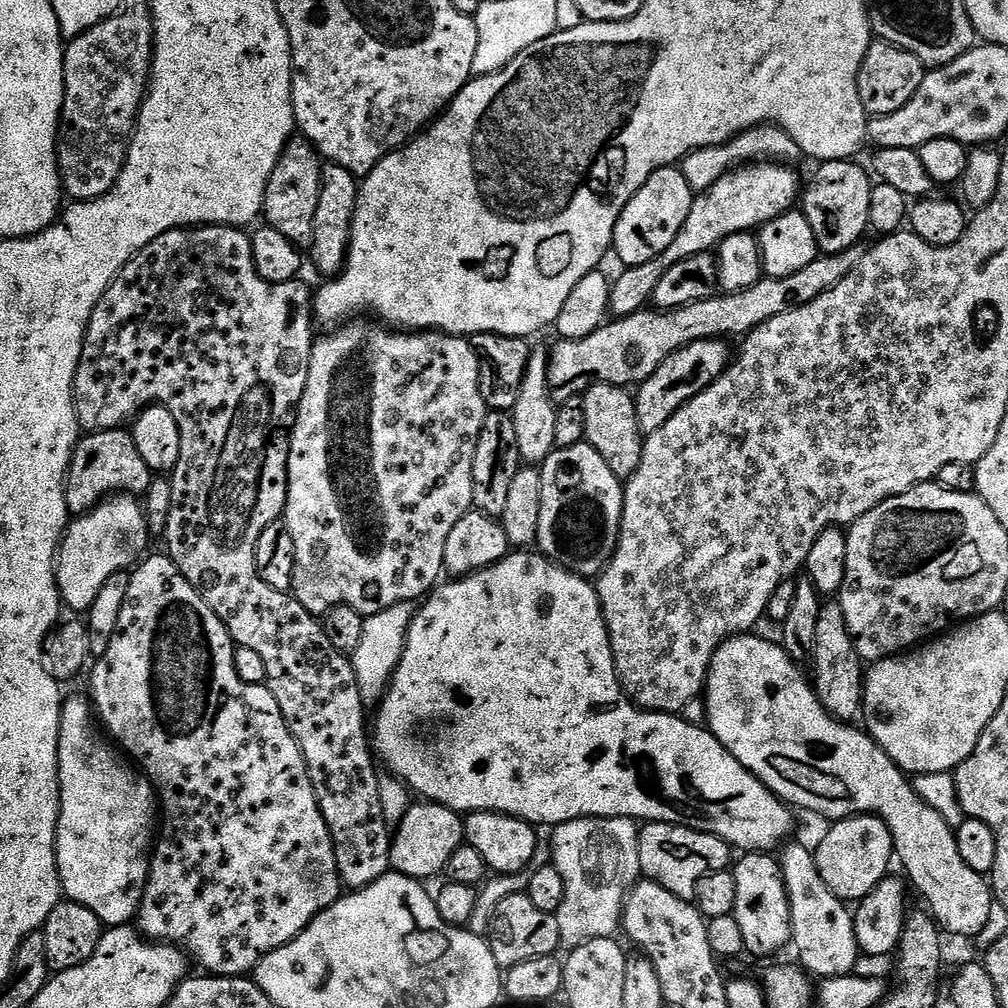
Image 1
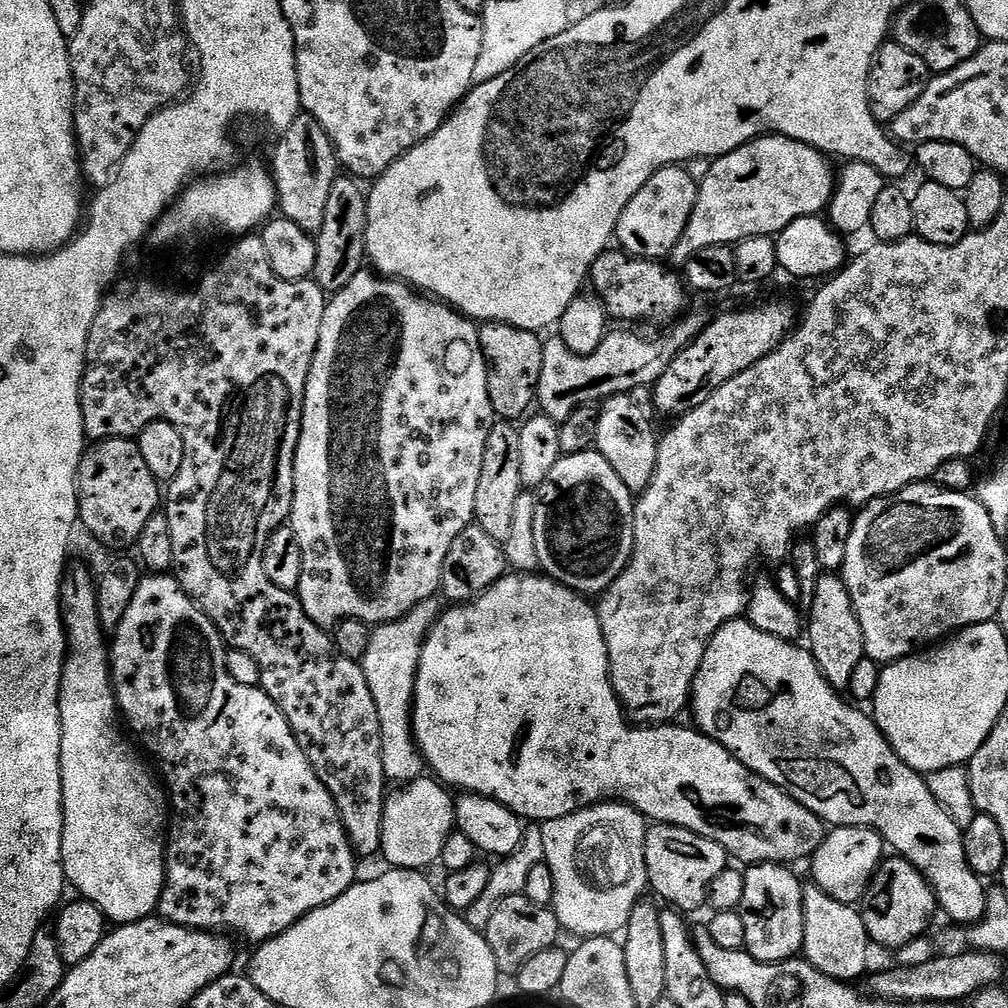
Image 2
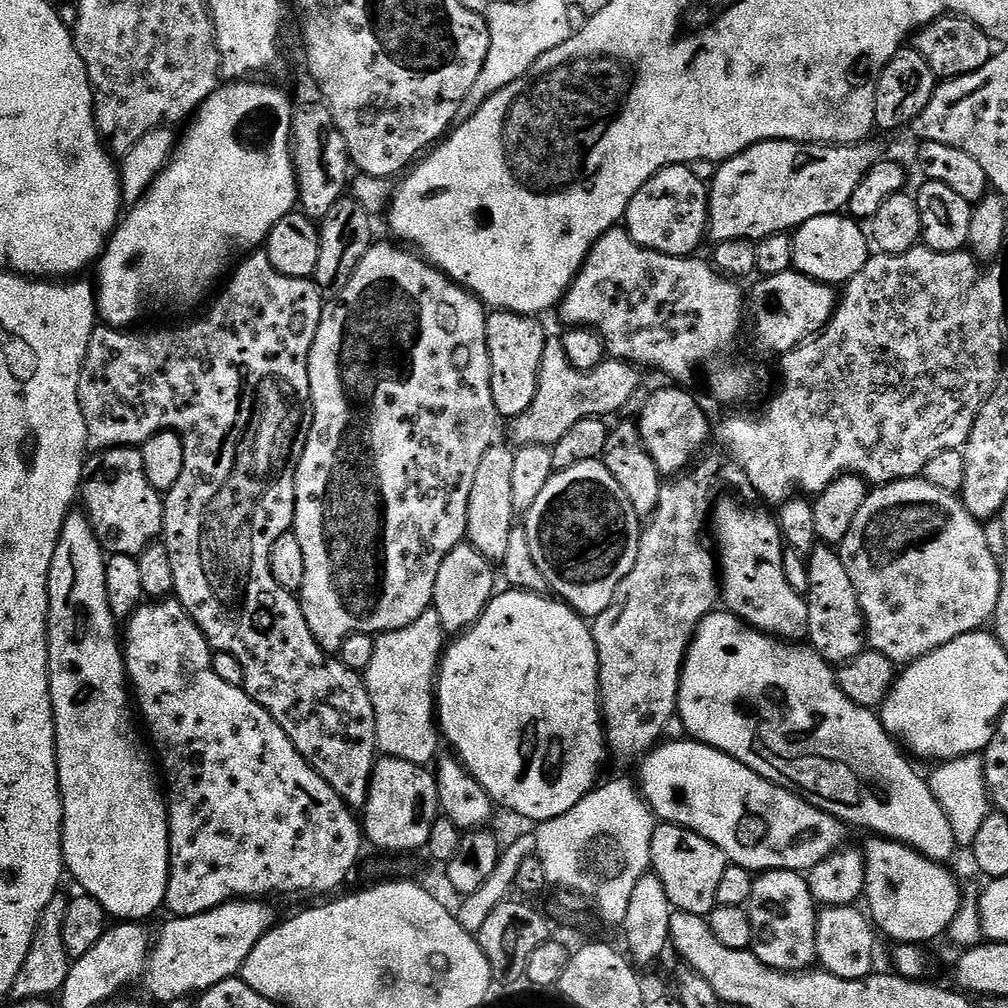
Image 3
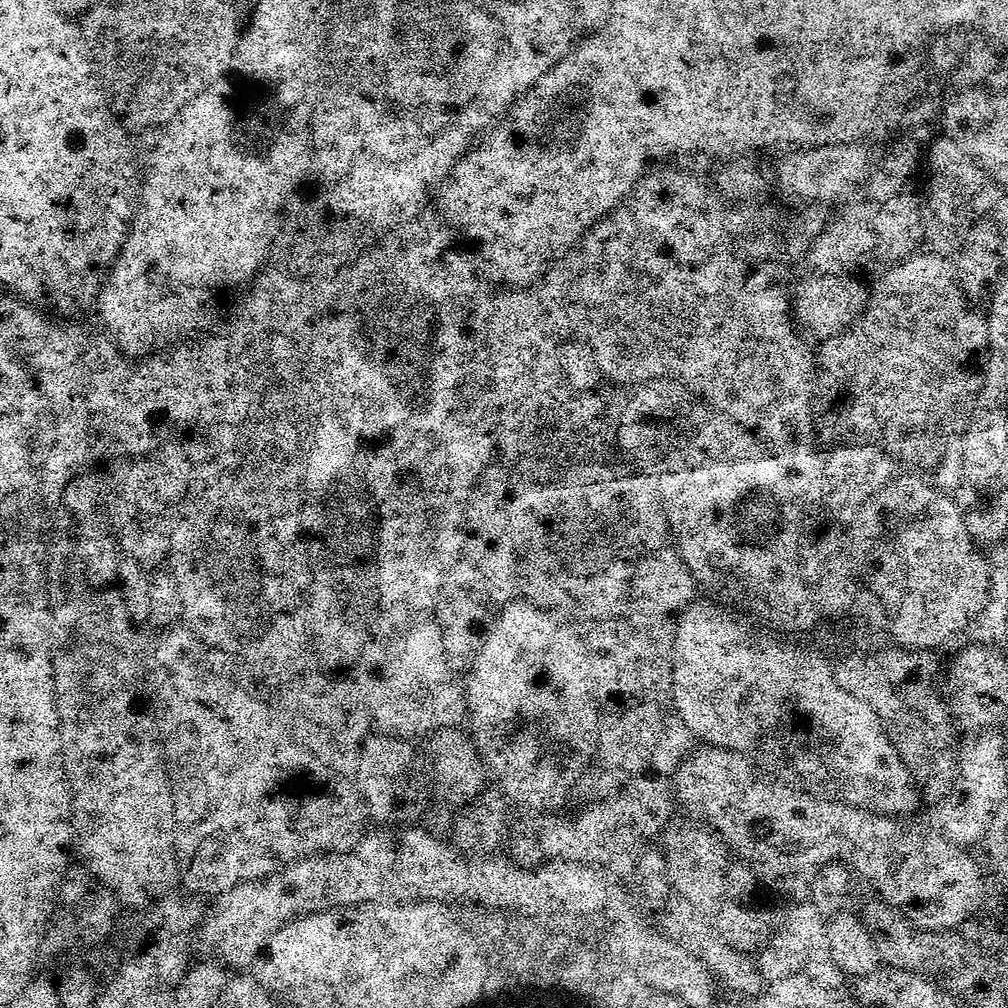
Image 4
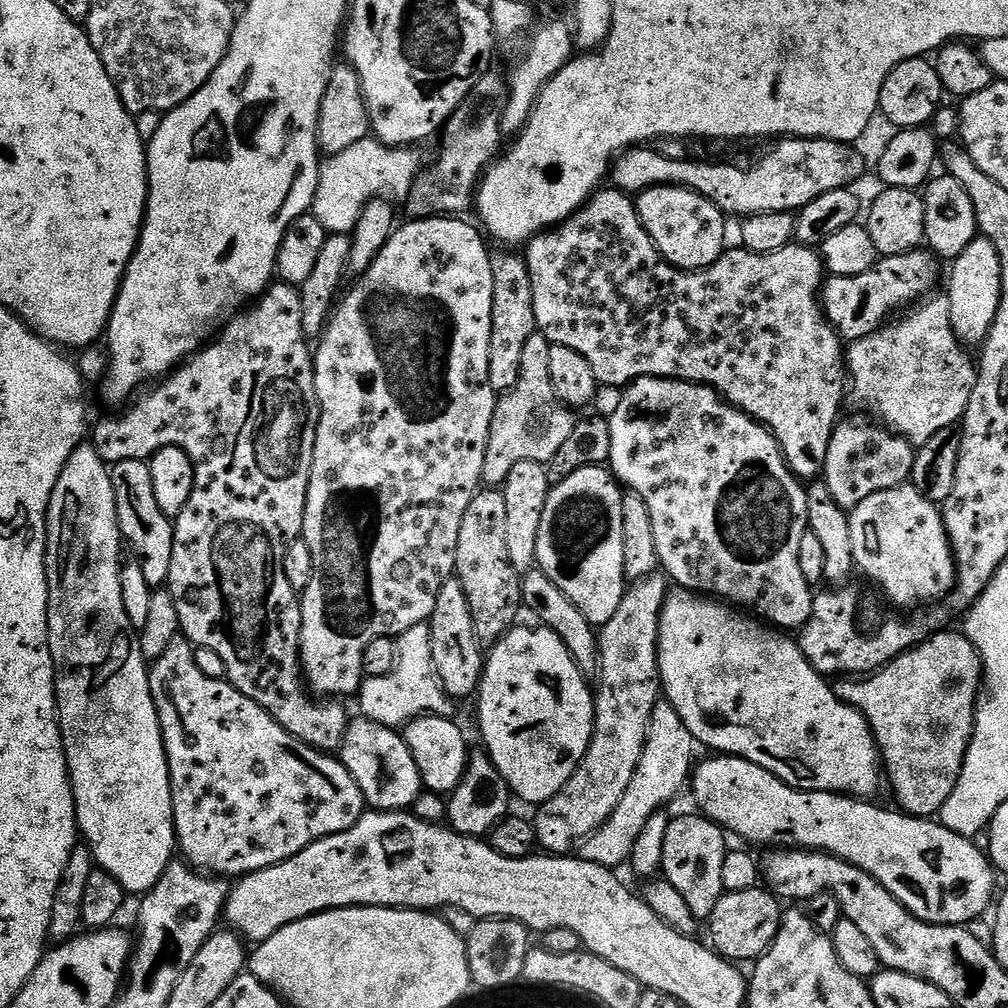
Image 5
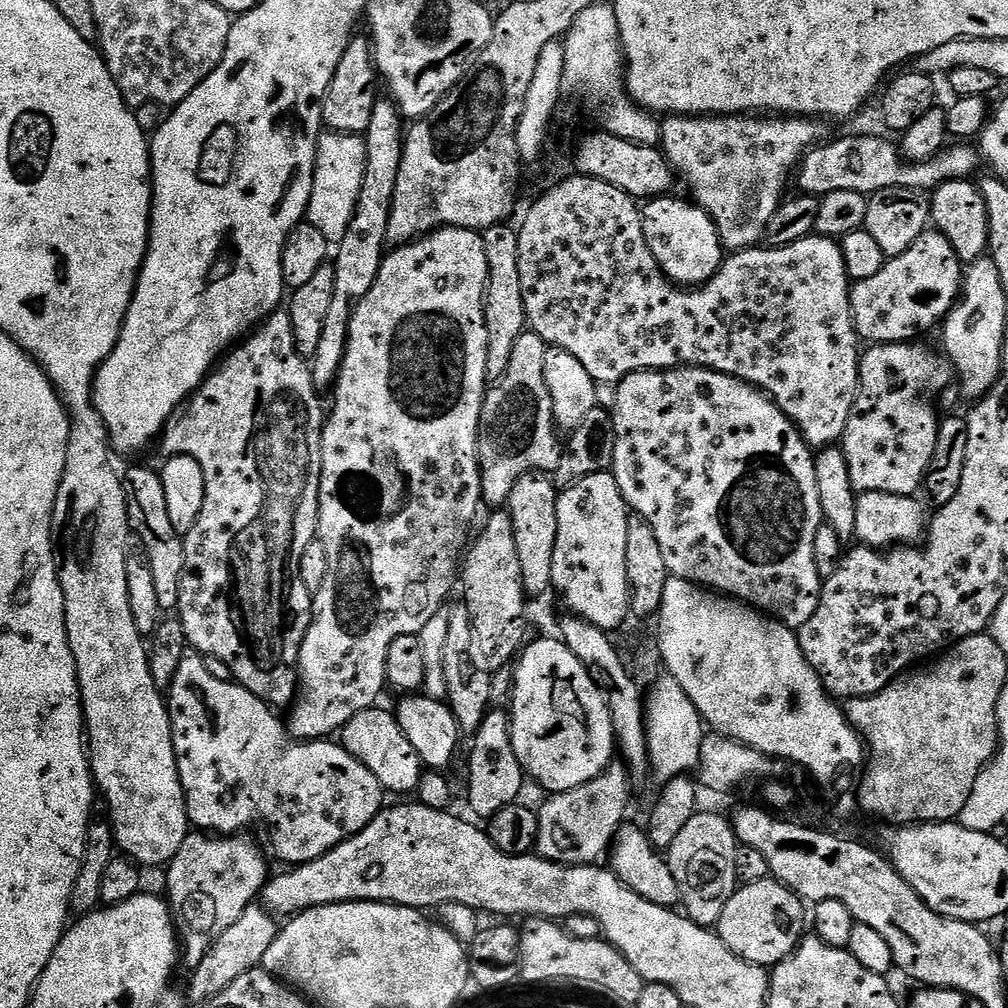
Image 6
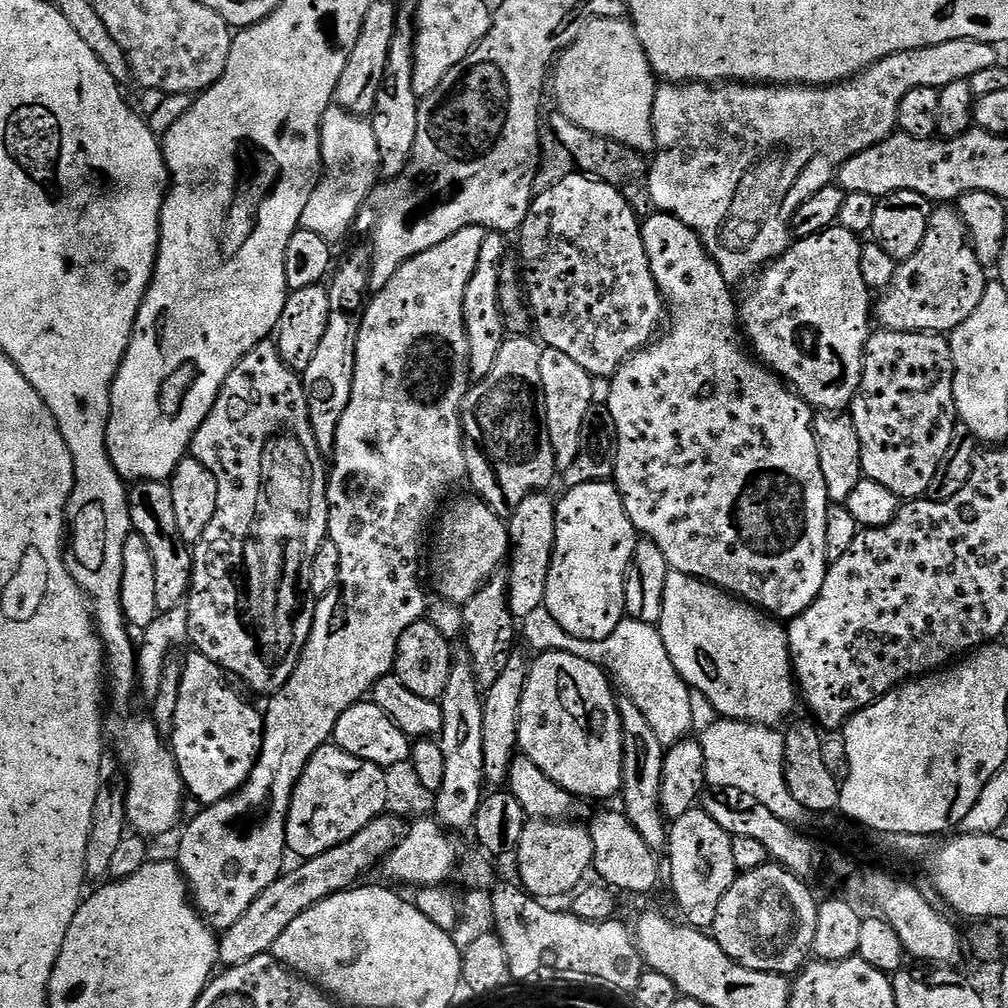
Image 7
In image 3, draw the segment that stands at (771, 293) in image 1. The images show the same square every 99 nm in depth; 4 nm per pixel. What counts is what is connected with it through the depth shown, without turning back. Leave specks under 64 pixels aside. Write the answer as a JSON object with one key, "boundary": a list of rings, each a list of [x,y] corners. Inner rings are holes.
{"boundary":[[[549,338],[542,354],[542,366],[538,378],[538,390],[530,410],[511,417],[512,440],[516,446],[526,444],[556,444],[566,430],[571,430],[574,422],[587,416],[611,417],[611,412],[624,408],[632,400],[632,395],[640,388],[641,369],[627,360],[605,358],[593,372],[578,370],[566,358],[563,339]]]}

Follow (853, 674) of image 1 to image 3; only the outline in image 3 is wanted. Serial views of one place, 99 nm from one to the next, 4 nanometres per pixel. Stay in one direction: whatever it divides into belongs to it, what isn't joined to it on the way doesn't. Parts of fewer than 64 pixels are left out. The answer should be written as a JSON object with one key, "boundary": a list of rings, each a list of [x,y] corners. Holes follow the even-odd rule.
{"boundary":[[[817,546],[806,556],[808,565],[808,591],[806,599],[808,602],[808,623],[807,643],[818,655],[833,666],[850,663],[858,654],[866,651],[866,625],[864,622],[864,611],[860,608],[858,594],[850,582],[850,574],[842,562],[839,551],[832,546]]]}

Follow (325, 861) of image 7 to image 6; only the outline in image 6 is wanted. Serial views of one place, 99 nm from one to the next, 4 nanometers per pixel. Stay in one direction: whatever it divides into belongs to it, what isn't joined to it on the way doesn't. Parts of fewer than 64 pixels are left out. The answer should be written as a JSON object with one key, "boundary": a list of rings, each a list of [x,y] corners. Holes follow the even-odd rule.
{"boundary":[[[256,904],[248,907],[243,912],[242,918],[216,939],[211,950],[203,956],[202,962],[193,967],[188,988],[191,1000],[203,1004],[220,994],[242,974],[259,967],[278,932],[277,921],[263,907]]]}

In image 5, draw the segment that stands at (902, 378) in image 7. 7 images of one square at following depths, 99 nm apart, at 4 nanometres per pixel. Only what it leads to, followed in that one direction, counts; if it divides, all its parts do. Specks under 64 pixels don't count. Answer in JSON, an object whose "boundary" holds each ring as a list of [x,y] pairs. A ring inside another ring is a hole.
{"boundary":[[[837,423],[832,432],[832,441],[826,450],[822,482],[827,485],[830,494],[834,494],[838,506],[851,510],[858,506],[858,502],[870,498],[870,494],[905,483],[911,477],[916,452],[909,441],[887,427],[844,423]]]}

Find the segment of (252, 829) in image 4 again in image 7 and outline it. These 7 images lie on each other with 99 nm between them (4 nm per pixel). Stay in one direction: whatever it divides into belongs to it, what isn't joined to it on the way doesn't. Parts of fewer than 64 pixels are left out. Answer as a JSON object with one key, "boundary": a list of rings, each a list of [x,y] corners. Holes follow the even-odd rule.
{"boundary":[[[193,651],[189,660],[183,661],[184,673],[178,690],[178,710],[174,710],[174,730],[170,737],[170,751],[176,759],[180,777],[187,795],[201,800],[201,805],[217,804],[227,796],[239,792],[248,776],[254,770],[256,760],[260,757],[260,747],[264,741],[264,717],[261,709],[247,704],[234,689],[228,688],[229,677],[210,658],[201,652]],[[335,743],[323,744],[310,758],[292,795],[286,818],[287,851],[305,861],[354,838],[363,827],[385,815],[386,788],[385,769],[343,752]]]}

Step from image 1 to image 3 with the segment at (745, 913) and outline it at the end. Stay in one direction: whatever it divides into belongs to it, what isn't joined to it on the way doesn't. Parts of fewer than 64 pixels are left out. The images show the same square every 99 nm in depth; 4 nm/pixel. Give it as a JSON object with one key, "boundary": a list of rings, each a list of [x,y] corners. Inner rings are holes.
{"boundary":[[[777,868],[757,875],[754,894],[747,904],[752,927],[751,951],[766,966],[779,968],[781,972],[802,972],[811,969],[816,959],[816,917],[818,905],[810,894],[807,879],[799,872],[787,872]]]}

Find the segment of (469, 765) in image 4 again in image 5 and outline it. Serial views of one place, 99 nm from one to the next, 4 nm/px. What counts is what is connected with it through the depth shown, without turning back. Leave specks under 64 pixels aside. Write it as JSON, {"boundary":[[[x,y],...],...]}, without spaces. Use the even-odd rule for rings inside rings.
{"boundary":[[[420,716],[412,720],[403,729],[402,735],[414,754],[414,762],[420,771],[420,777],[427,790],[421,791],[420,797],[411,806],[412,815],[428,824],[440,824],[448,815],[445,797],[435,796],[432,792],[451,794],[462,782],[468,768],[470,747],[464,741],[464,732],[455,724],[455,719],[447,716]]]}

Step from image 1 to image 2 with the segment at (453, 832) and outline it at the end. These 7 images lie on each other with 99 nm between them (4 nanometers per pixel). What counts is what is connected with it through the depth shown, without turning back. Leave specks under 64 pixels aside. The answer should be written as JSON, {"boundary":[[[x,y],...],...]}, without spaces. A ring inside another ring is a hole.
{"boundary":[[[417,778],[392,791],[384,798],[379,855],[384,856],[385,865],[394,868],[428,870],[431,864],[439,861],[446,838],[450,838],[456,828],[456,800],[453,793],[435,778]]]}

